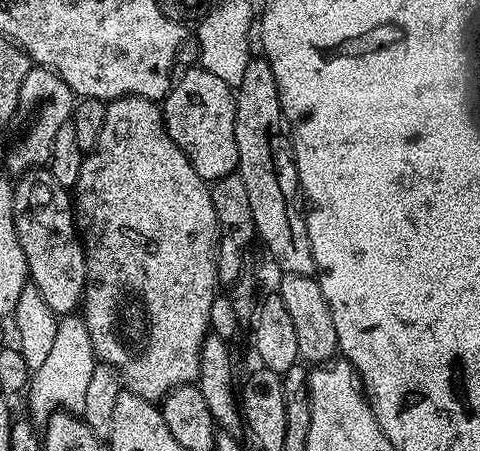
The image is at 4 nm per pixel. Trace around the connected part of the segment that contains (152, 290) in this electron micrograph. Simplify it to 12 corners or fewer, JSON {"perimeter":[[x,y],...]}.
{"perimeter":[[144,97],[78,171],[82,316],[156,403],[218,296],[209,182]]}

